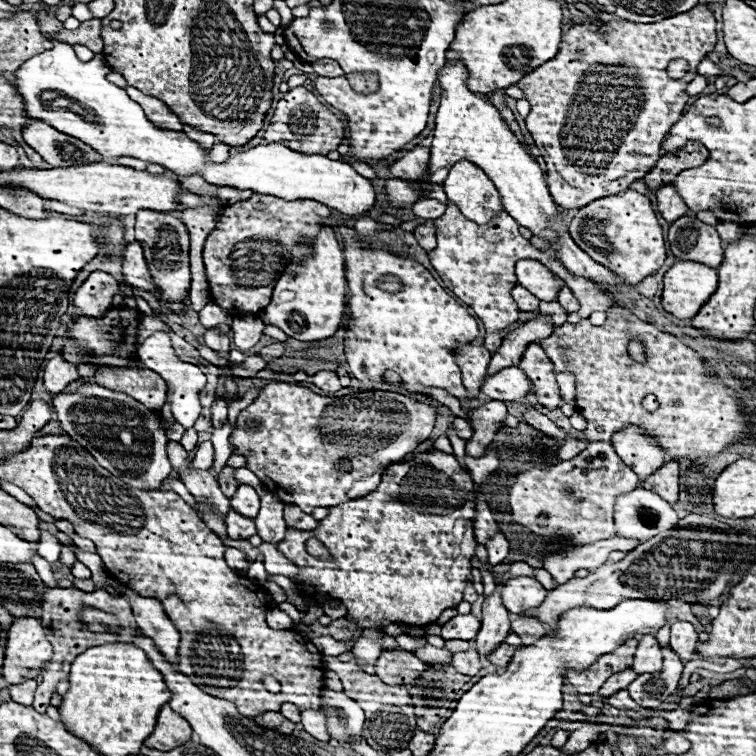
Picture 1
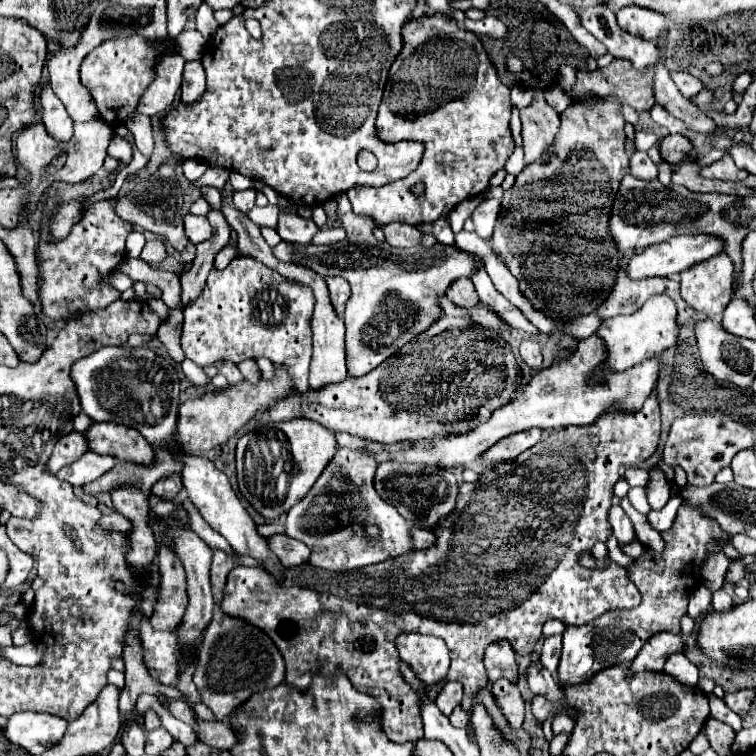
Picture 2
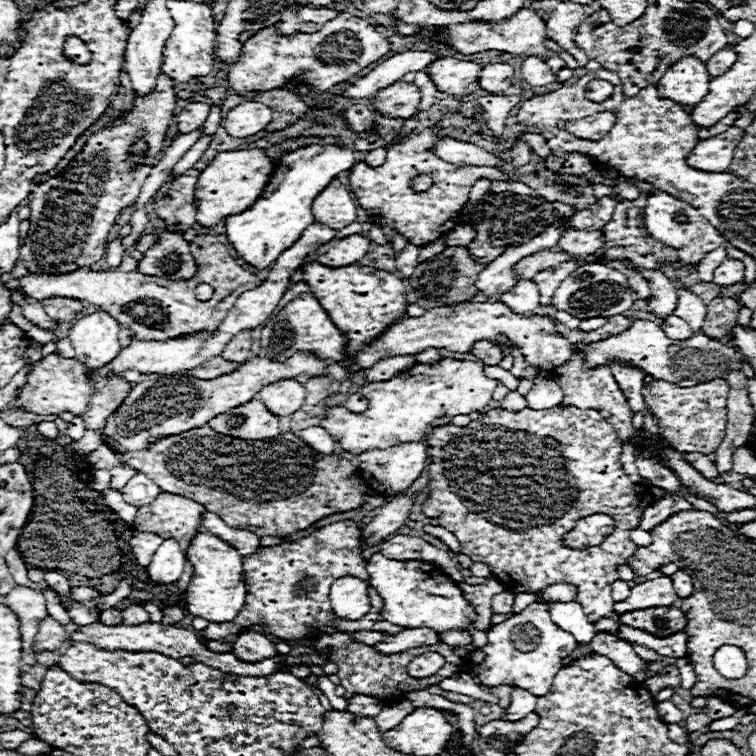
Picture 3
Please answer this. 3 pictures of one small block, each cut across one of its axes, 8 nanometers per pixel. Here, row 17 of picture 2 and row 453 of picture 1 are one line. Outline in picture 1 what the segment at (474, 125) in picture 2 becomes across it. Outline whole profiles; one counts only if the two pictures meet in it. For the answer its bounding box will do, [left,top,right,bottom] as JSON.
[278,450,476,628]

